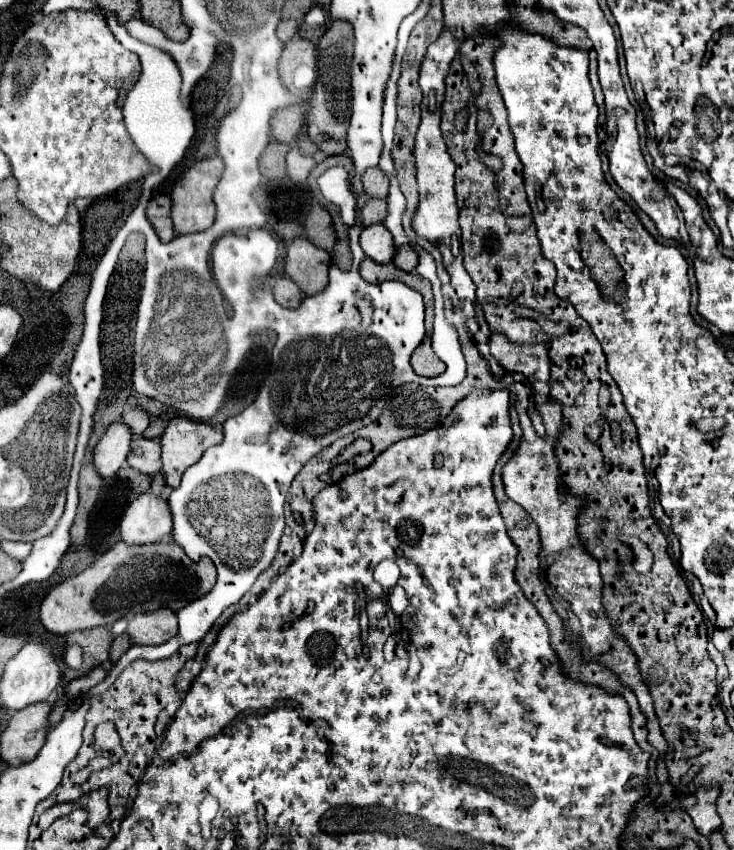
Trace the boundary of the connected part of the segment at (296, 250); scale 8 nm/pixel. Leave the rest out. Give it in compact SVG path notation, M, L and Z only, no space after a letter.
M296 237L286 247L284 273L306 293L314 295L328 285L328 267L330 255L312 245L304 237Z

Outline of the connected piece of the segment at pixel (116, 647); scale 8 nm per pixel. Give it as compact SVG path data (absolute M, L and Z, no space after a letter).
M118 635L110 647L110 663L116 663L120 659L120 655L130 647L130 639L128 635Z

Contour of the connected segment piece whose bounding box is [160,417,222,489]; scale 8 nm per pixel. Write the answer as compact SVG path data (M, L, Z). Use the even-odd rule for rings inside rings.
M174 417L162 437L162 473L166 483L176 489L180 485L182 473L198 461L198 457L212 445L222 441L222 431L202 421L192 421L186 417Z

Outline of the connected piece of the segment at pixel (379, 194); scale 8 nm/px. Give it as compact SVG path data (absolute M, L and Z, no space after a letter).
M370 167L362 175L364 183L364 193L374 199L386 199L388 195L388 177L380 167Z

